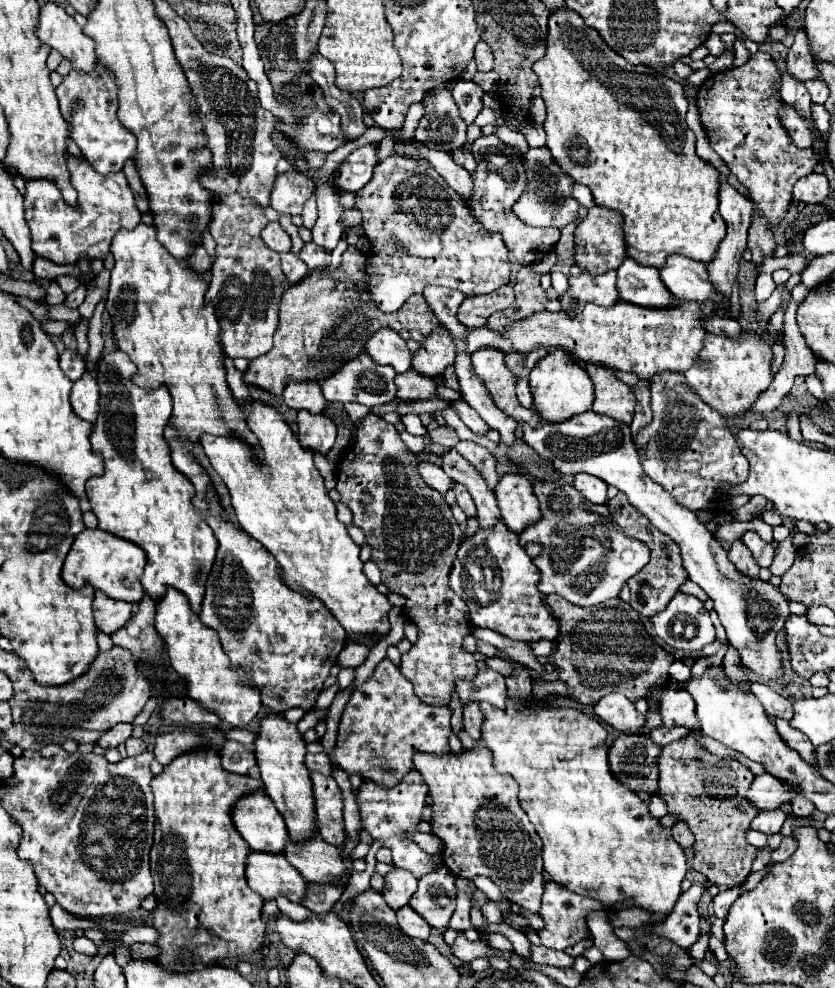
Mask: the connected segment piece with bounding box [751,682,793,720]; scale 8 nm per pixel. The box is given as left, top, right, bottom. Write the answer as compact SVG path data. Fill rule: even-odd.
M753 682L751 684L751 690L753 694L761 700L765 712L769 716L777 716L777 718L785 718L785 720L791 720L793 716L793 704L791 700L783 698L781 694L777 694L769 684L765 682Z

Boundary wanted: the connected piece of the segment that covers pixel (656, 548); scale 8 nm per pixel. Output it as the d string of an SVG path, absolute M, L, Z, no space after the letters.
M619 492L607 504L609 504L611 516L615 518L615 522L619 522L619 526L623 528L623 532L627 532L627 536L637 536L651 550L649 564L645 564L643 570L637 572L627 582L629 588L631 588L631 600L629 600L629 604L641 616L651 618L651 616L663 612L663 608L669 604L669 600L677 594L679 586L687 580L687 572L683 572L683 564L679 560L679 548L675 548L675 542L671 542L669 536L663 536L663 532L659 532L655 526L651 526L651 522L645 516L641 516L641 512L635 512L635 508L631 508L631 504L629 504L627 496L623 496L623 492Z

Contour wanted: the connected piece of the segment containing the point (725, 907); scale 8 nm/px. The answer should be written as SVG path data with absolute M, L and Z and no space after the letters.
M733 886L733 888L727 888L723 892L719 892L715 898L713 898L713 906L715 906L715 916L717 918L725 918L731 904L743 894L743 886Z

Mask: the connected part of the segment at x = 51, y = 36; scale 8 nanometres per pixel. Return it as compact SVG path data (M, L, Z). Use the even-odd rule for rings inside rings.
M45 2L41 6L35 32L43 44L49 44L61 52L61 56L69 58L73 62L73 68L79 68L83 72L95 68L97 58L93 40L83 34L75 18L69 16L61 4Z

